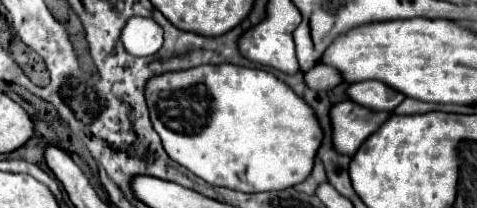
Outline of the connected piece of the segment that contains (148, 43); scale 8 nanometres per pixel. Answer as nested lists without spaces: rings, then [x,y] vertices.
[[[131,17],[121,31],[121,43],[135,57],[157,53],[157,23],[149,17]]]

